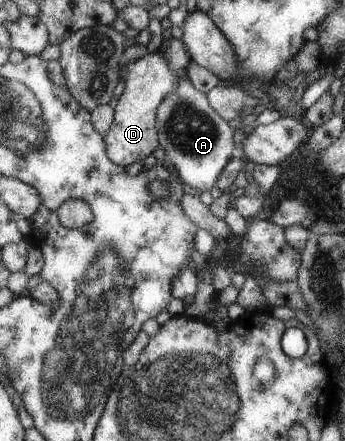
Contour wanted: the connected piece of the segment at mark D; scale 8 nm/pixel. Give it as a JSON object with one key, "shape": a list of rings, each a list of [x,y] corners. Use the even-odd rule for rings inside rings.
{"shape":[[[158,50],[130,60],[119,69],[119,77],[124,81],[124,89],[113,108],[113,122],[103,140],[111,162],[124,167],[134,161],[142,163],[158,147],[155,111],[166,95],[178,87],[179,76],[171,70],[162,51]]]}

